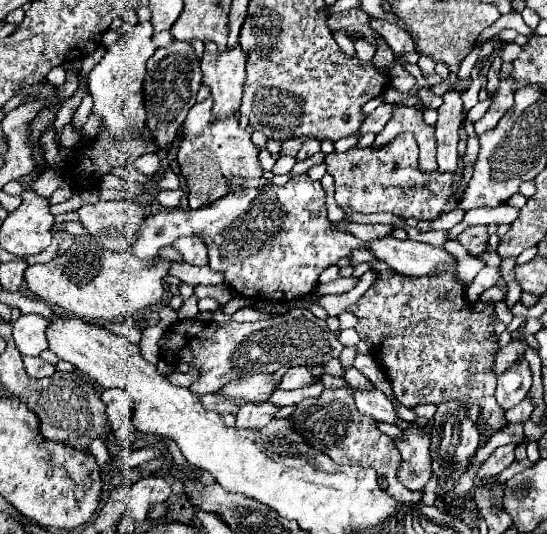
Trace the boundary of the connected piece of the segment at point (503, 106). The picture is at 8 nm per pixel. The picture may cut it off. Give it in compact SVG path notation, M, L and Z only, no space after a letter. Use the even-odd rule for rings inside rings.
M498 72L498 76L500 76L498 90L494 94L490 94L492 106L488 108L484 118L480 118L474 124L476 134L486 132L486 128L494 128L494 124L498 124L498 120L504 116L504 112L514 104L514 90L518 88L518 82L514 80L514 76L502 76L502 72Z

